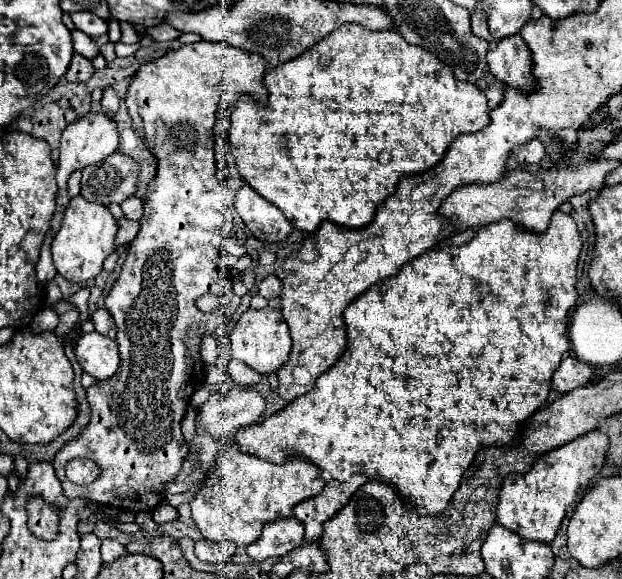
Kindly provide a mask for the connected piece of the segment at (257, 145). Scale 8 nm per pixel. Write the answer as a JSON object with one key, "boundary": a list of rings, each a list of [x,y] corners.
{"boundary":[[[342,24],[340,28],[336,28],[334,32],[330,32],[324,40],[320,40],[320,44],[314,44],[312,48],[308,48],[308,52],[300,54],[296,60],[292,60],[288,64],[282,64],[276,70],[266,72],[264,86],[270,92],[266,104],[258,104],[256,98],[252,98],[250,94],[242,94],[238,98],[236,108],[232,110],[232,116],[230,116],[230,130],[228,130],[228,134],[230,134],[230,148],[232,148],[232,154],[236,158],[240,176],[256,190],[256,192],[252,192],[252,188],[248,184],[244,184],[236,192],[234,206],[236,206],[238,214],[240,214],[240,218],[244,220],[246,228],[256,238],[260,238],[260,240],[272,240],[272,242],[286,240],[288,234],[293,232],[294,228],[312,234],[320,226],[320,222],[324,222],[324,220],[330,220],[330,222],[334,222],[338,226],[346,226],[346,228],[362,228],[362,226],[370,224],[372,218],[374,218],[376,208],[388,196],[394,194],[396,184],[398,184],[398,180],[402,176],[418,174],[418,172],[424,172],[424,170],[436,166],[440,162],[440,158],[444,156],[444,152],[448,150],[450,142],[456,136],[482,130],[488,124],[488,120],[490,120],[488,118],[486,94],[476,84],[456,80],[452,68],[448,68],[446,64],[440,64],[440,60],[436,56],[432,56],[432,52],[428,52],[424,48],[410,46],[396,30],[372,32],[372,30],[368,30],[368,28],[360,26],[360,24]]]}

